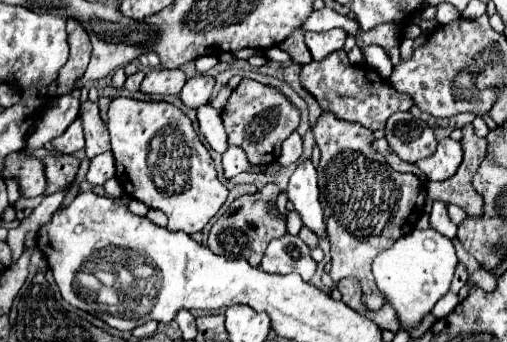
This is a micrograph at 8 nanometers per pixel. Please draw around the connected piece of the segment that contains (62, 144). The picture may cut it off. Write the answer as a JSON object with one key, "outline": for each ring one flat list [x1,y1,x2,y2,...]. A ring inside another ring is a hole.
{"outline":[[76,118,62,136,54,138,52,140,52,146,58,150,58,152,64,152,64,154,72,154,76,150,80,150,84,146,84,134,82,134,82,122,80,118]]}

